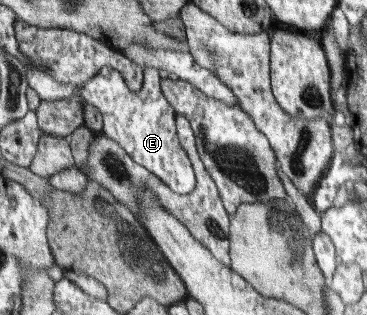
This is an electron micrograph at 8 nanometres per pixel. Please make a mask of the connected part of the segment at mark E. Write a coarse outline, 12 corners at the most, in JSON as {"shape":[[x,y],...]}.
{"shape":[[102,67],[83,88],[29,70],[41,100],[78,95],[98,107],[100,133],[175,193],[196,174],[158,69],[131,91]]}

